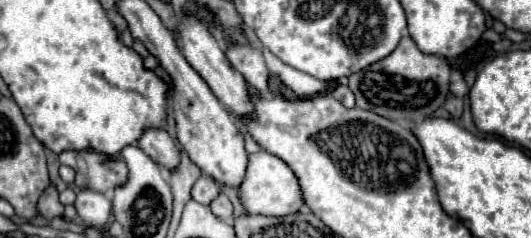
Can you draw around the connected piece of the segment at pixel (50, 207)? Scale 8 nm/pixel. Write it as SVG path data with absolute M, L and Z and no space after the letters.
M50 184L42 196L40 196L40 202L38 202L38 212L40 216L44 218L56 218L56 216L62 216L64 214L64 206L60 204L58 200L58 190L54 184Z

